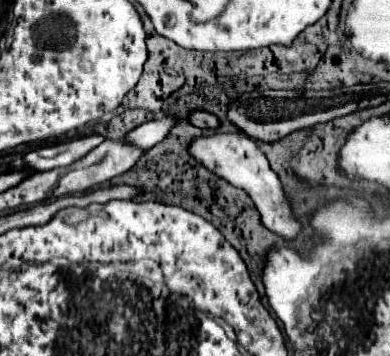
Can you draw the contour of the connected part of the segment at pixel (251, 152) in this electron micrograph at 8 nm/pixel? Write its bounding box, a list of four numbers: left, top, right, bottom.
[187,133,301,239]

